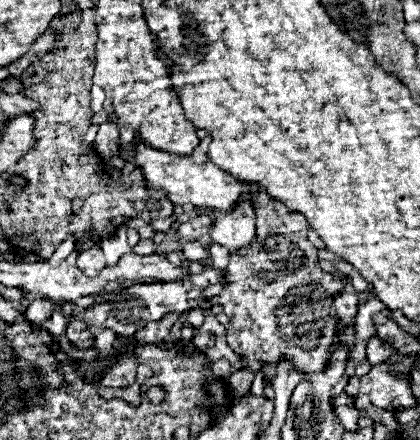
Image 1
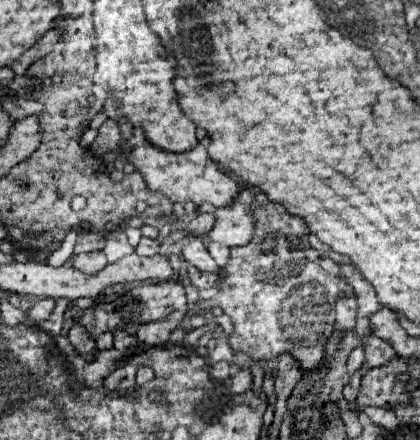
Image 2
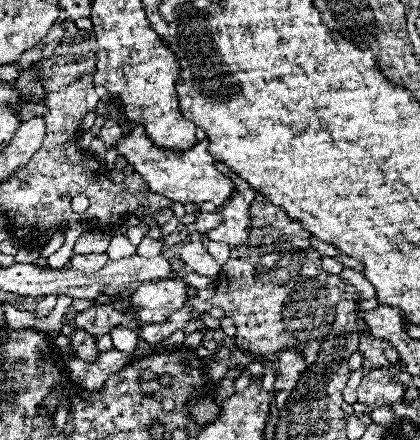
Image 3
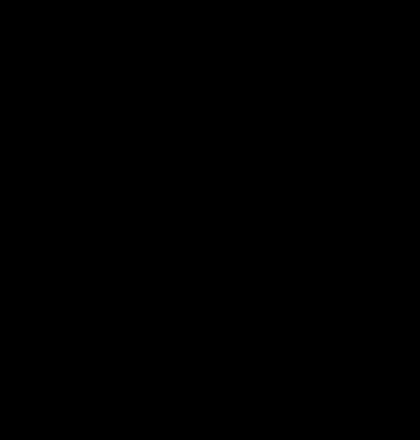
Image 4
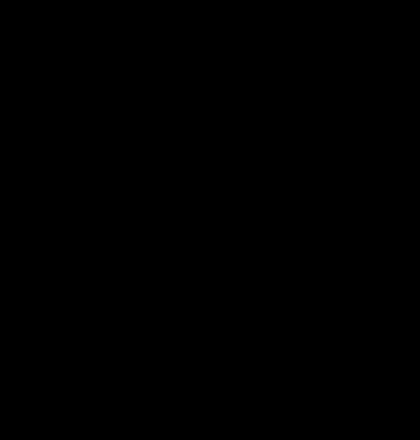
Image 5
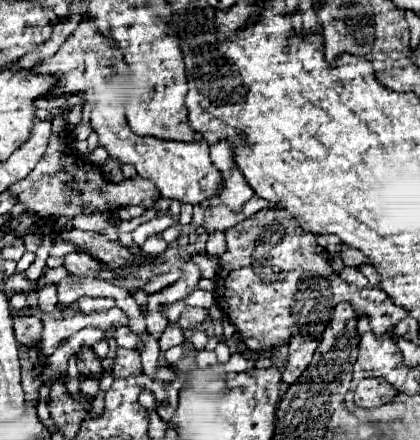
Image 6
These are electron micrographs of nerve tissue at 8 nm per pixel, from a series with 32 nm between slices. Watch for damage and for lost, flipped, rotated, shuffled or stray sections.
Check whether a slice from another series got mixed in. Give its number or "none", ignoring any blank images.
none

